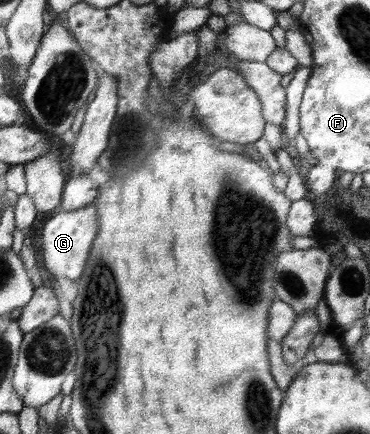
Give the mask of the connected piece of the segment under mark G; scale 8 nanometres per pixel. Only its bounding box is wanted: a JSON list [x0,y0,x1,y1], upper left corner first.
[39,203,98,282]

